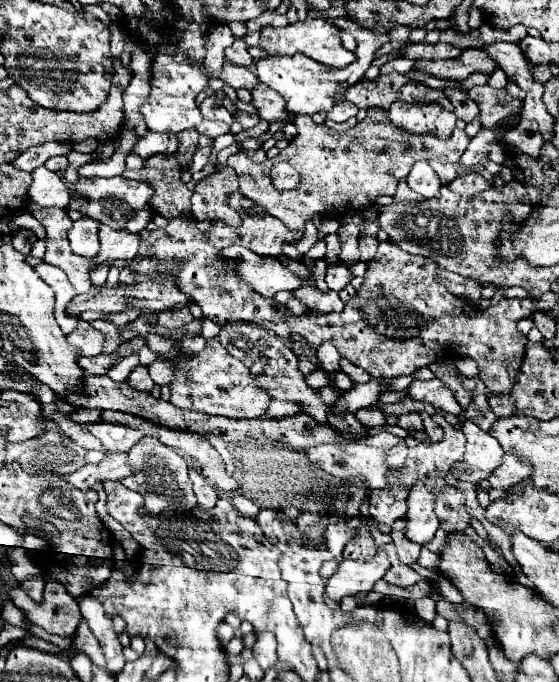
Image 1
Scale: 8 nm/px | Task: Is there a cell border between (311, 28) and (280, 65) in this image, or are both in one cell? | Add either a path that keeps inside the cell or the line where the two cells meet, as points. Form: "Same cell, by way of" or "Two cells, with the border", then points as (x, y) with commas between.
Two cells, with the border (268, 55), (294, 56), (301, 53), (320, 62), (322, 65), (327, 65), (334, 69), (346, 68), (354, 62)

